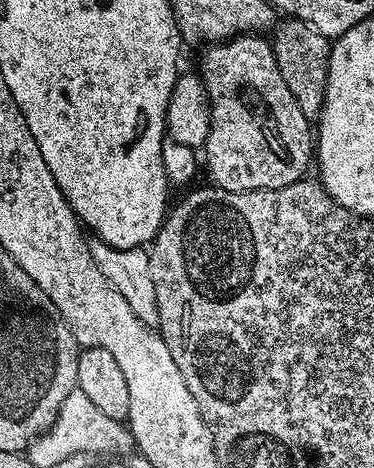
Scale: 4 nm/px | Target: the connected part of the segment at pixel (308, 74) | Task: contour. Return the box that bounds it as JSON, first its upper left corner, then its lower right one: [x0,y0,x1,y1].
[272,18,331,121]

